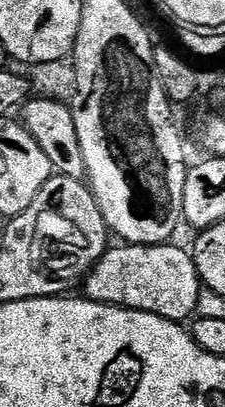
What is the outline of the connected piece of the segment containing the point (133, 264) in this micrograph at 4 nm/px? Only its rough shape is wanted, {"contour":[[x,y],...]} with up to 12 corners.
{"contour":[[113,244],[84,297],[185,324],[203,283],[188,249]]}

